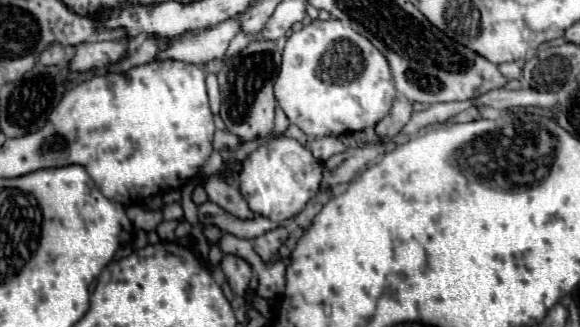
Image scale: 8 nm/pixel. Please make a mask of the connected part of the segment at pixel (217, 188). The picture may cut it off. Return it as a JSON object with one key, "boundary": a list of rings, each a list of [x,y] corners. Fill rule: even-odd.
{"boundary":[[[214,152],[212,158],[206,162],[204,170],[206,170],[206,182],[204,182],[204,188],[208,192],[208,198],[210,202],[222,206],[226,212],[238,216],[238,218],[250,218],[254,216],[244,200],[244,196],[240,194],[238,188],[234,186],[228,186],[224,180],[216,178],[216,170],[222,166],[220,162],[220,152]]]}

